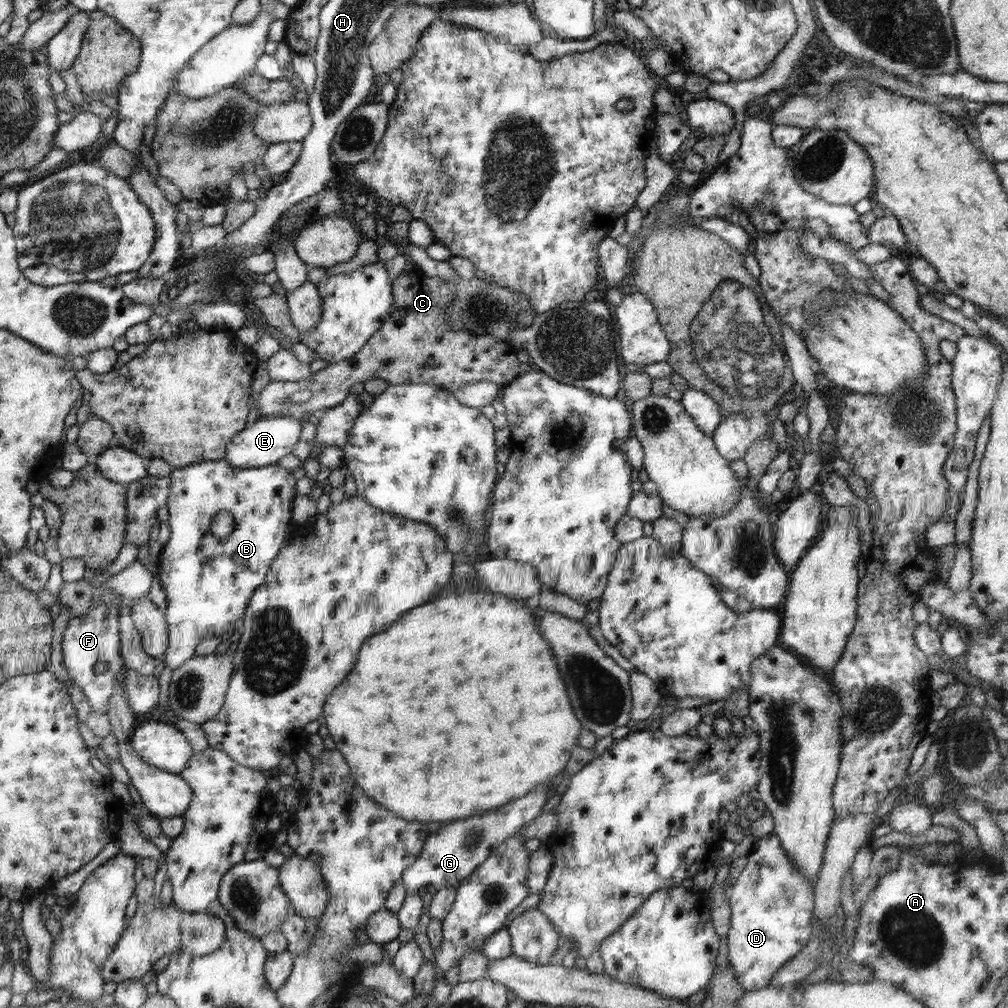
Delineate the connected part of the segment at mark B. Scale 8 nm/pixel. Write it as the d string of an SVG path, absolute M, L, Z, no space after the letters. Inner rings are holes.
M226 460L204 461L184 468L175 468L169 476L171 480L171 495L166 508L169 518L170 537L163 545L156 564L156 577L166 590L168 608L167 623L170 633L170 649L164 656L165 665L172 671L180 668L186 660L194 657L195 648L204 638L204 630L224 632L234 626L246 614L250 606L250 598L258 586L266 581L266 575L271 571L272 562L284 542L290 524L290 508L296 496L294 484L296 478L280 465L273 464L260 468L233 467ZM220 509L227 509L232 514L233 532L226 540L218 540L210 531L212 518Z

